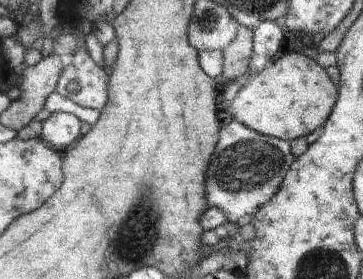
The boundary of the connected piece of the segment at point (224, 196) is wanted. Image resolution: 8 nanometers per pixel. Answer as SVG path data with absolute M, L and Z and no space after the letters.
M237 120L222 126L219 141L205 172L205 193L211 208L225 213L238 231L252 223L255 213L277 193L285 174L295 161L289 141L257 133Z

